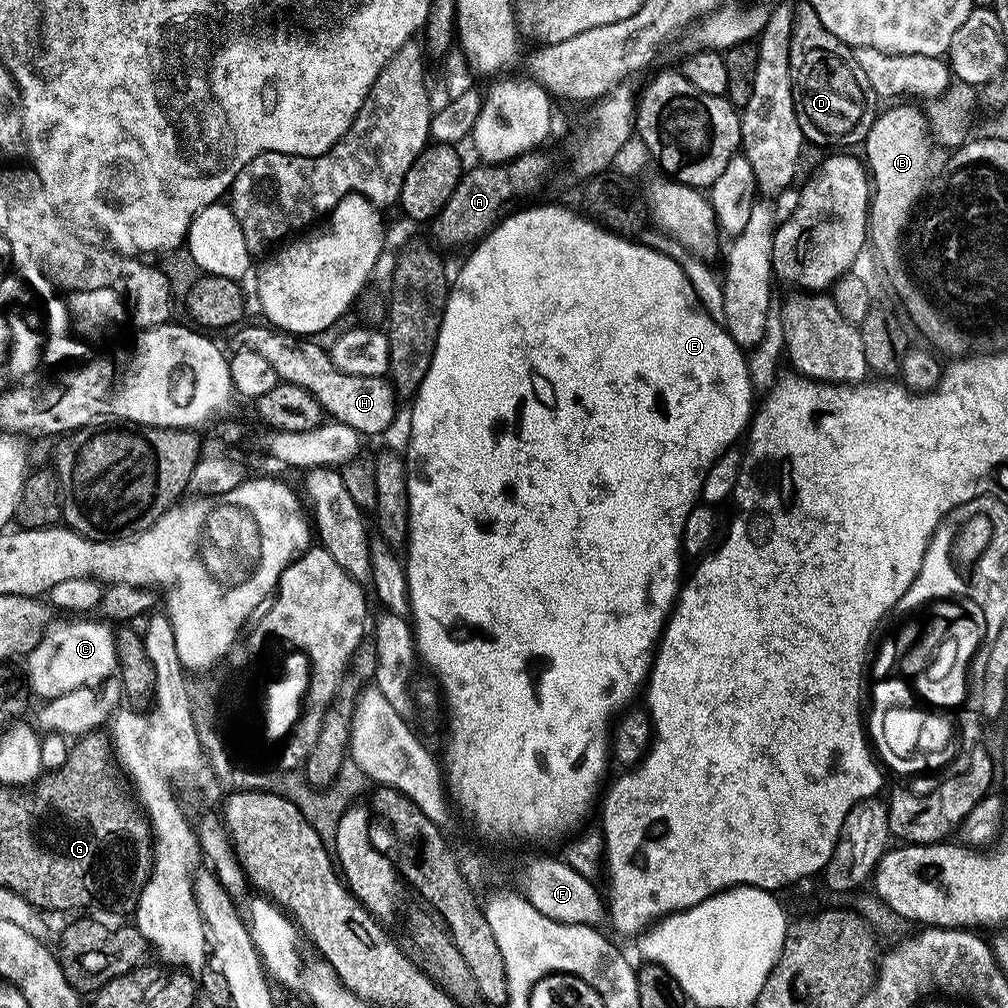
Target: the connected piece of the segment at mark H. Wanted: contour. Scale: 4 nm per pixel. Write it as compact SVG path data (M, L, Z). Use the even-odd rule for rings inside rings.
M271 326L263 327L246 329L240 336L239 347L266 358L266 362L274 366L283 383L306 390L323 406L325 413L333 421L350 426L360 432L362 437L380 436L391 430L392 423L396 420L398 403L391 379L383 376L358 378L342 374L334 366L329 349L319 348L315 339L294 336Z

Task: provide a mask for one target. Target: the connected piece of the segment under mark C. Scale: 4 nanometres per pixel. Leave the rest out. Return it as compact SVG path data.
M95 621L66 625L56 622L49 627L43 644L34 654L38 662L30 668L32 688L43 701L49 702L82 688L100 689L107 679L117 675L120 667L115 629Z

